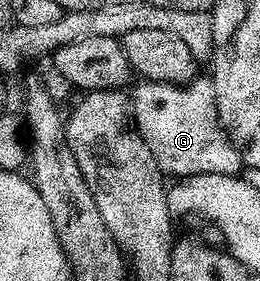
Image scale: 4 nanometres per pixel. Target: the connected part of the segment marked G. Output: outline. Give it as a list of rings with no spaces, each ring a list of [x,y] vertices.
[[[198,79],[188,88],[172,82],[141,80],[133,90],[133,98],[131,94],[131,118],[166,175],[177,178],[190,178],[193,174],[233,176],[242,169],[241,153],[234,148],[217,118],[215,88],[208,79]]]

